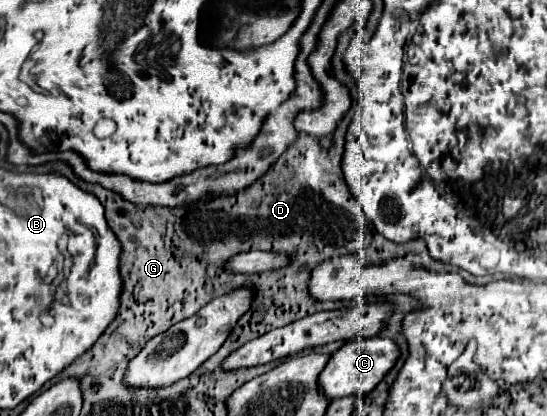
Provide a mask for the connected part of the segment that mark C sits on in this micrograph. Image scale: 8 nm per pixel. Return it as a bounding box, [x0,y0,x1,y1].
[318,336,400,400]

